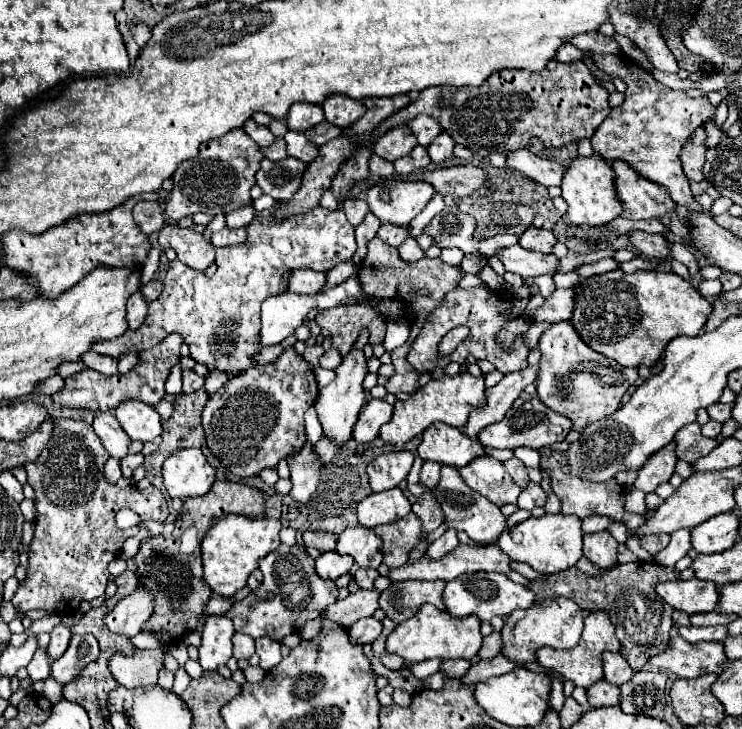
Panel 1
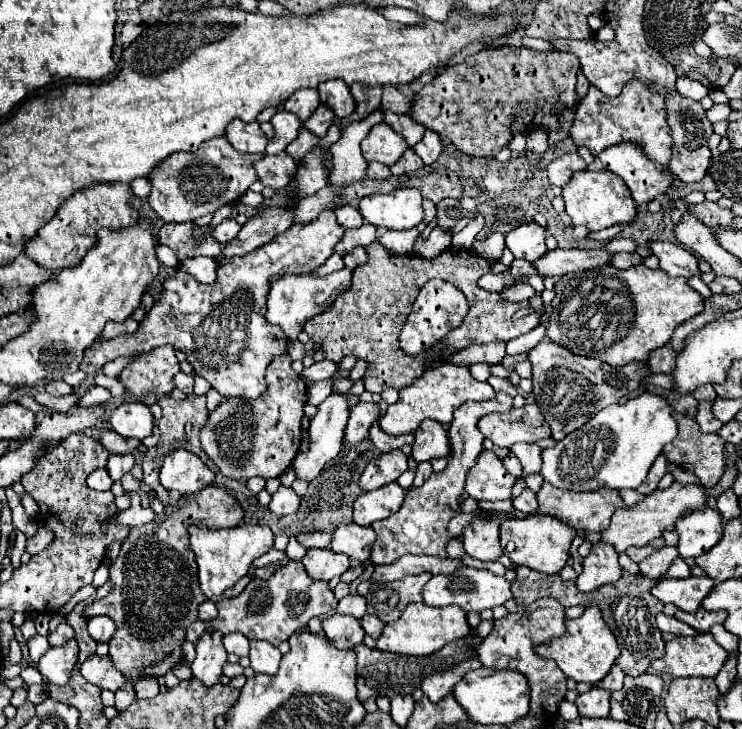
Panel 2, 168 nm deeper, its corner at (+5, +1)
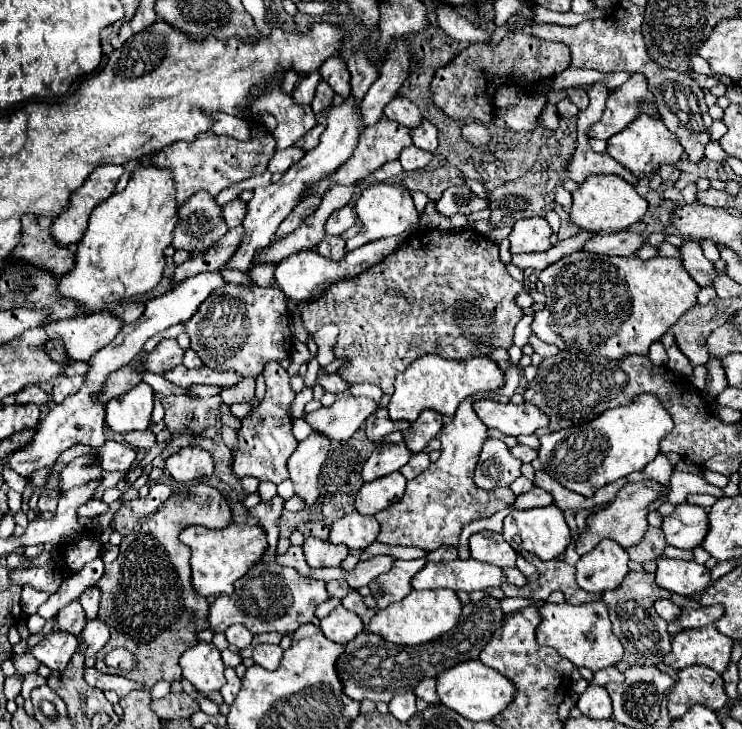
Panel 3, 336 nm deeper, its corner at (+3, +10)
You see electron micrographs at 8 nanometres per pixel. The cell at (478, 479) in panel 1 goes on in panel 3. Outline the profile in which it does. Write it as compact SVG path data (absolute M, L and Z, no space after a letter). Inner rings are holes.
M488 439L482 445L482 453L474 471L474 481L480 489L508 487L516 477L520 477L520 465L504 441Z

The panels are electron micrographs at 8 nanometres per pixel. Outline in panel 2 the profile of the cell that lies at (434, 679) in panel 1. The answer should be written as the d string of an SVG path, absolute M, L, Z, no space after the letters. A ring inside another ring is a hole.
M478 658L460 662L458 666L452 666L452 668L448 668L448 670L444 670L444 672L436 672L436 674L424 678L420 688L422 688L422 692L424 692L432 702L438 702L438 700L442 700L446 694L450 694L450 692L454 690L456 682L460 682L466 672L476 670L476 668L480 668L480 666L482 666L482 662L480 662Z

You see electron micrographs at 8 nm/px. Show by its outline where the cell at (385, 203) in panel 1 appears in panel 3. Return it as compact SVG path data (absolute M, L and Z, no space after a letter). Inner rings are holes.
M378 183L378 185L370 185L362 191L360 199L354 205L356 217L362 223L364 231L358 233L356 237L352 237L346 245L348 251L354 251L358 247L362 247L364 243L370 241L378 241L378 239L386 239L386 237L394 237L394 235L402 235L404 231L408 231L410 227L418 225L418 211L414 207L414 201L410 197L410 191L406 187L400 185L386 185L386 183Z

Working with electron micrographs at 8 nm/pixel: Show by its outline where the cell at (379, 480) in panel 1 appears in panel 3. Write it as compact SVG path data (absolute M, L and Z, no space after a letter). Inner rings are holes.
M400 441L400 443L390 443L390 445L380 445L374 449L374 453L368 457L368 461L362 467L362 479L374 481L380 479L384 475L390 475L394 471L400 471L400 467L404 467L410 459L410 451L408 447Z

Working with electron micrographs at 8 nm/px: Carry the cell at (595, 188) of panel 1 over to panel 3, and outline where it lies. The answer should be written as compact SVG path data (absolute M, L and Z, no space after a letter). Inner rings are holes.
M600 175L600 177L590 177L580 185L578 191L572 193L572 211L570 219L574 225L578 225L582 231L592 231L592 233L604 233L604 231L622 231L630 227L632 223L640 221L642 215L648 209L646 199L642 199L636 189L626 183L624 179L616 175Z

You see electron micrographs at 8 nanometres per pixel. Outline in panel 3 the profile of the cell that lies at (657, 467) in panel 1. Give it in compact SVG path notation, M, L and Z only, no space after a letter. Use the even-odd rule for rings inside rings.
M660 453L660 455L658 455L654 461L650 461L650 463L640 471L640 473L632 473L632 475L628 475L626 479L628 479L628 481L654 479L654 481L658 481L660 485L668 485L672 471L674 471L674 467L672 467L670 461L666 459L666 455Z

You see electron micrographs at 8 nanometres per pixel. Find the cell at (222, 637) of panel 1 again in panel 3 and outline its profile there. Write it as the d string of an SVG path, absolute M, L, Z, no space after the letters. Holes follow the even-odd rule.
M200 641L198 645L190 647L180 657L182 677L194 685L198 693L212 693L220 691L226 683L224 679L224 663L220 657L220 651L214 647L214 643Z

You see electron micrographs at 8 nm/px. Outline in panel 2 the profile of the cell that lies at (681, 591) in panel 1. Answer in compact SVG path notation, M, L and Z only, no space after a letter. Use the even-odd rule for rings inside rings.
M688 576L682 580L660 580L652 588L652 594L662 604L674 604L684 612L696 612L702 600L710 594L712 586L714 586L712 578Z

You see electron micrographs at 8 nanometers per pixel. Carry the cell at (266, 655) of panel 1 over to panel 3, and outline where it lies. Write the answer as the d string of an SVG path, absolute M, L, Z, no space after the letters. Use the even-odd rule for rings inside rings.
M260 643L254 647L254 655L252 655L254 663L268 669L268 671L274 671L278 665L280 665L280 659L282 659L282 649L280 645L272 645L272 643Z

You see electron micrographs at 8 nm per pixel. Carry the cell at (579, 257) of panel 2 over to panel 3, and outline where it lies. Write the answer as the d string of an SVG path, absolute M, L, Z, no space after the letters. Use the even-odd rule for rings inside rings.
M618 231L618 233L602 233L586 241L584 251L600 253L600 255L618 255L618 257L632 257L642 245L646 243L642 233L632 231Z

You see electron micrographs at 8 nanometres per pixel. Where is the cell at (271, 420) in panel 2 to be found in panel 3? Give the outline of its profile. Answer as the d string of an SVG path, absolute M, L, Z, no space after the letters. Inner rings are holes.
M272 361L264 369L264 379L268 385L264 401L252 411L250 419L242 421L242 429L238 431L238 453L234 455L234 473L236 477L256 477L258 481L282 483L288 479L286 461L296 449L296 439L292 435L292 419L288 417L290 403L294 399L294 391L290 389L290 377L280 363Z

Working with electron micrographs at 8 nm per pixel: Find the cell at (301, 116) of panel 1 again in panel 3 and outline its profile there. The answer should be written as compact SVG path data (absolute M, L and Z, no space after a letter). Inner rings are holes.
M318 71L302 77L302 79L298 81L298 85L294 87L294 91L292 91L292 99L294 99L296 103L300 103L300 105L310 103L310 101L314 99L314 95L316 95L316 85L318 85L318 81L320 81L320 73L318 73Z

